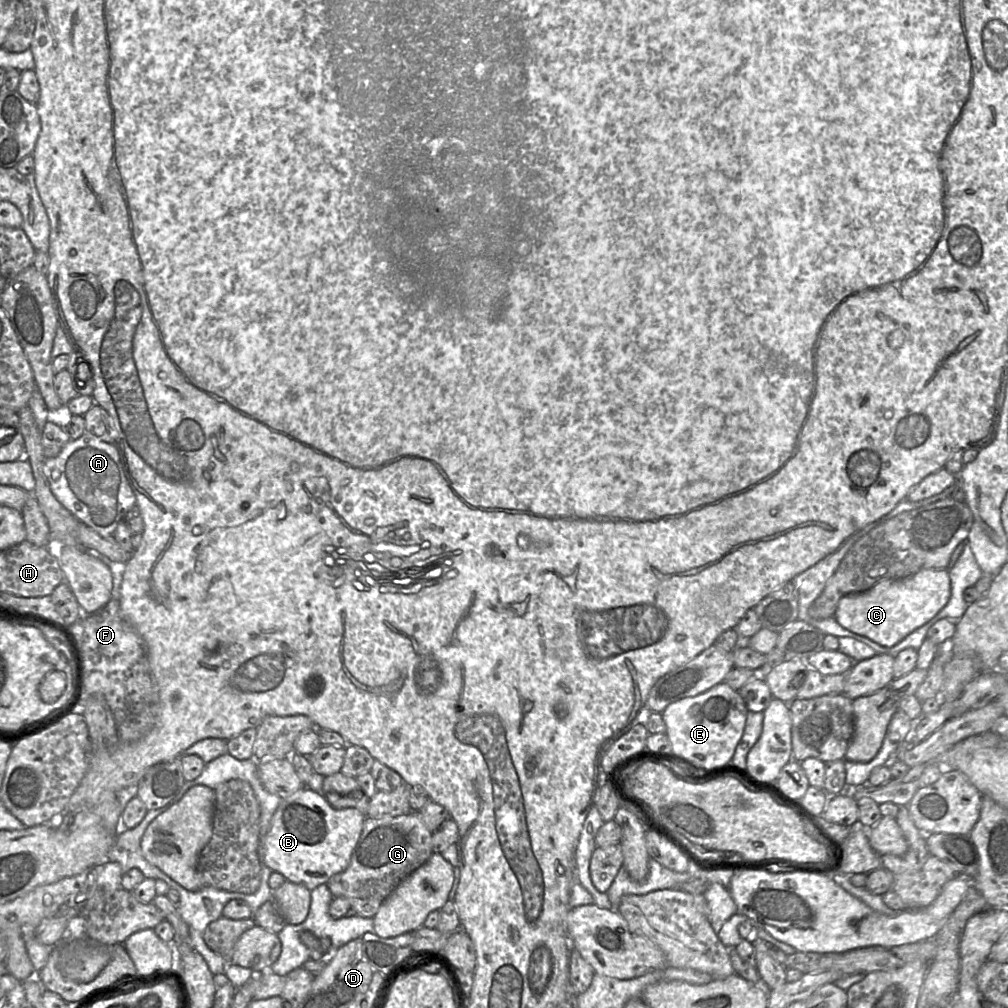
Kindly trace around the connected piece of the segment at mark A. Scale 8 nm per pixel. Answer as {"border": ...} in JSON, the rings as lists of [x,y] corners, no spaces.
{"border":[[[89,432],[70,440],[56,457],[46,459],[43,471],[56,499],[75,518],[102,536],[113,536],[118,523],[137,505],[118,448]]]}

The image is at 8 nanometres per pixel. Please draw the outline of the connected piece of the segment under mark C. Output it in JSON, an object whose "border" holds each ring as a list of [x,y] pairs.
{"border":[[[922,569],[906,578],[882,580],[865,592],[843,596],[833,617],[843,628],[891,647],[932,619],[950,596],[948,570]]]}

